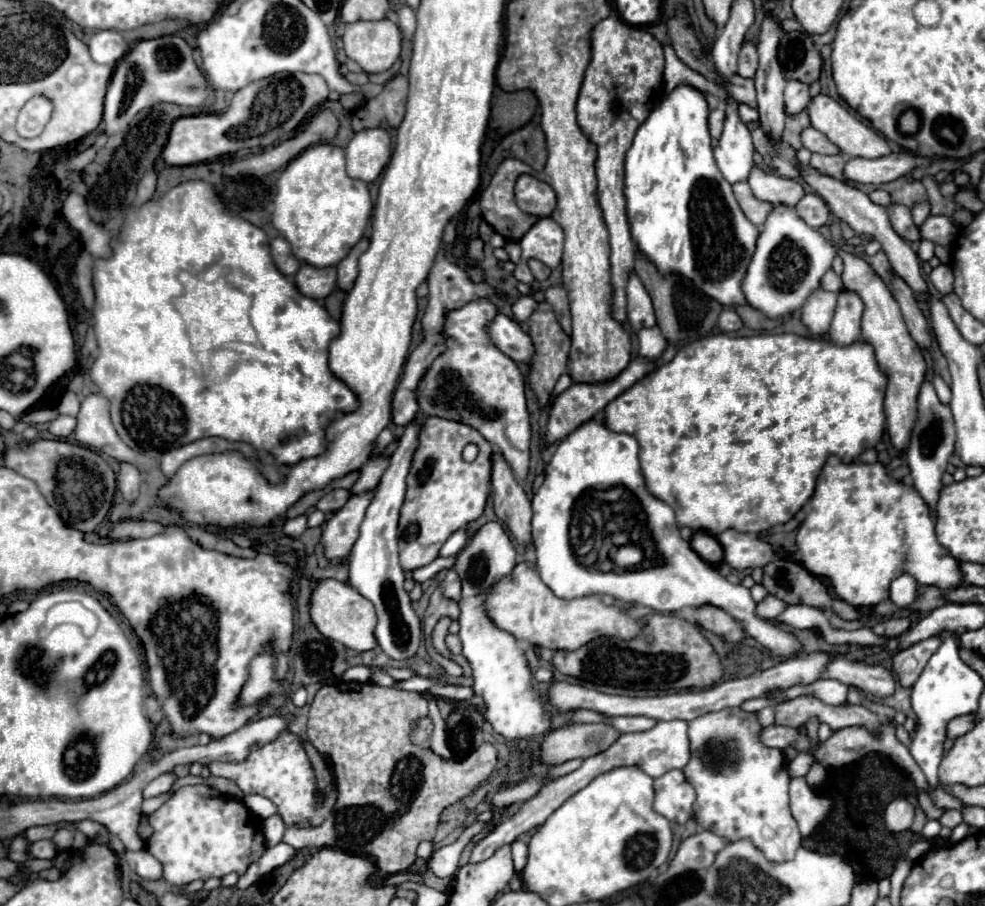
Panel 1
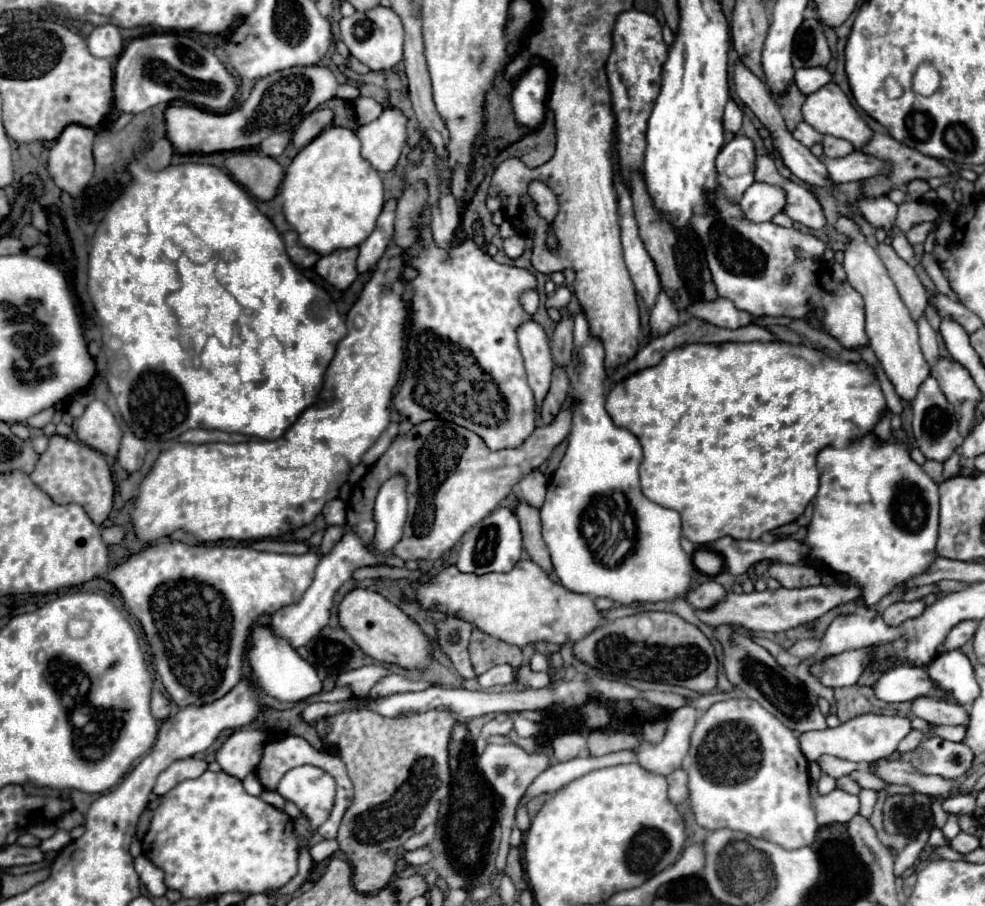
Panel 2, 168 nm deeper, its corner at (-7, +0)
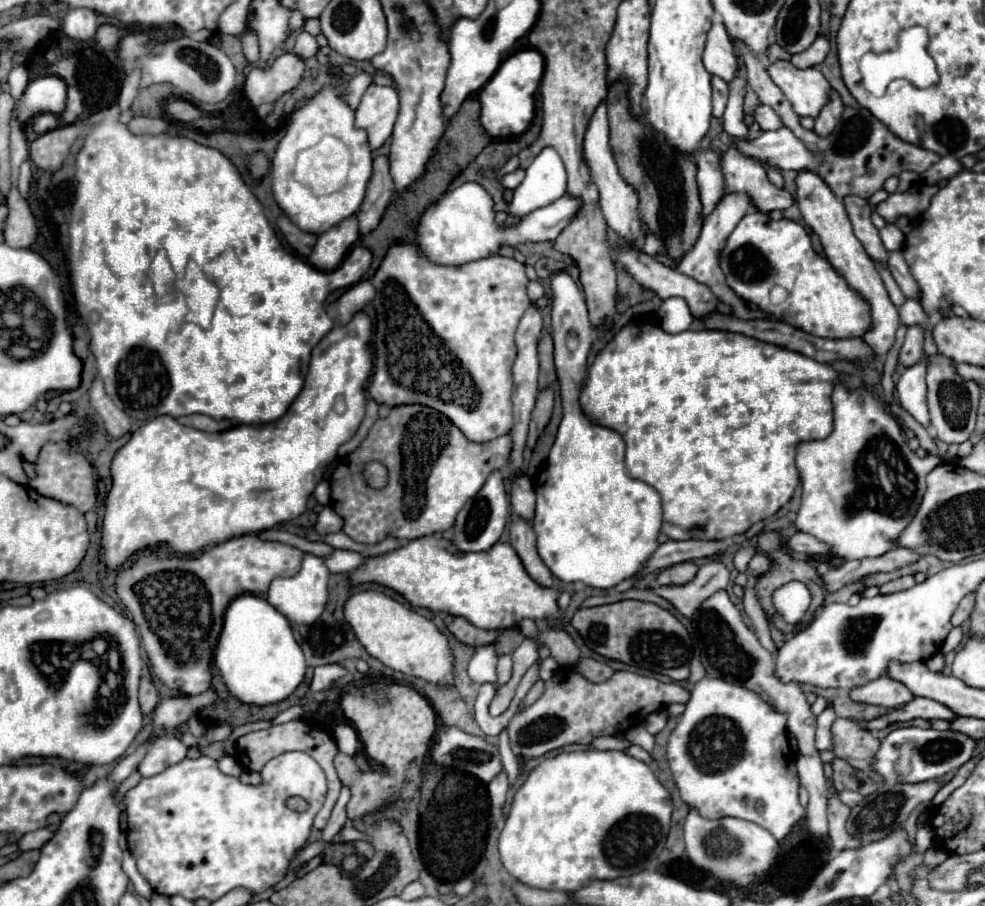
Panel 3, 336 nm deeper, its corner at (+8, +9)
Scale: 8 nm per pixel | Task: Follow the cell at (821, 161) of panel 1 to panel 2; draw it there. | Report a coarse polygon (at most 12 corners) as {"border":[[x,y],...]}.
{"border":[[824,137],[824,155],[830,159],[850,155],[854,151],[848,141]]}

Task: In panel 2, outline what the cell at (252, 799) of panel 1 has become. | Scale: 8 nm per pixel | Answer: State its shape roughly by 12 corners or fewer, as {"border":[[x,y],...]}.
{"border":[[254,773],[242,779],[242,785],[250,795],[260,797],[264,787]]}

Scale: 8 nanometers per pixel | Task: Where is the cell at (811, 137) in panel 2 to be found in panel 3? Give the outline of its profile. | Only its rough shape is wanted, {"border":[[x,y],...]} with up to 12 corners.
{"border":[[759,104],[753,112],[761,130],[781,128],[779,116],[771,106]]}

